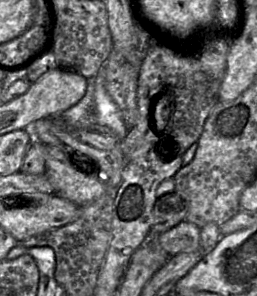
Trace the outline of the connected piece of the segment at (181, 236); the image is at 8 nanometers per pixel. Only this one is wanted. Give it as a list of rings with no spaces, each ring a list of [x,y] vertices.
[[[183,220],[175,227],[158,235],[158,241],[170,257],[191,252],[200,248],[200,227]]]

